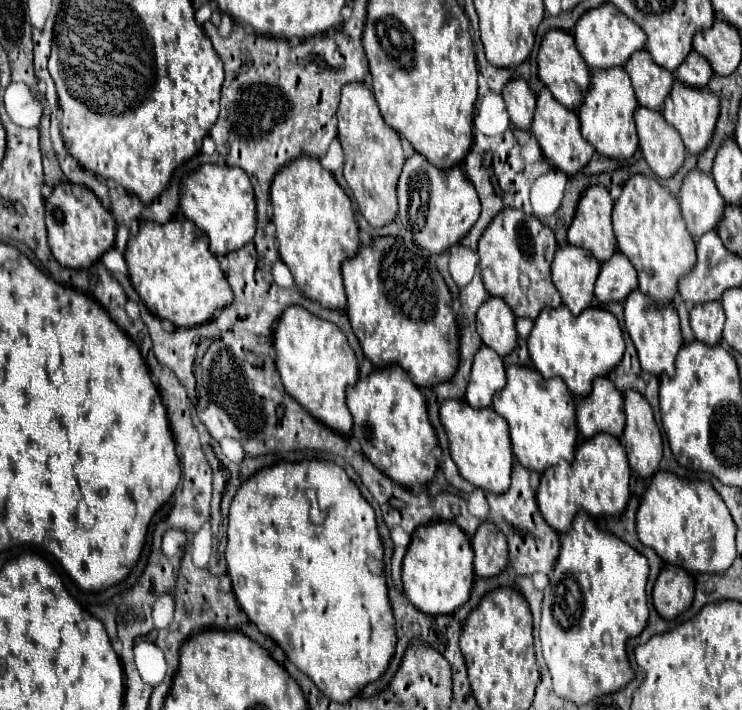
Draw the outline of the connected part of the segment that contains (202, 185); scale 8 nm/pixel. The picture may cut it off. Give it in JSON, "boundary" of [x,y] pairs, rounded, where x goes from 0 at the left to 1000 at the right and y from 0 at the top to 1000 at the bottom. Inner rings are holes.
{"boundary":[[[272,231],[261,245],[245,254],[243,293],[283,338],[283,352],[291,361],[305,361],[342,335],[345,327],[345,282],[334,248],[323,237]]]}

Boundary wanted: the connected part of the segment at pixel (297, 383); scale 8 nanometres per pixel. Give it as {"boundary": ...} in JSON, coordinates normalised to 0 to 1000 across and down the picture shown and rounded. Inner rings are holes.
{"boundary":[[[404,431],[383,437],[369,468],[372,518],[385,552],[437,600],[469,614],[474,608],[474,583],[466,572],[466,546],[482,538],[480,501],[461,465]]]}

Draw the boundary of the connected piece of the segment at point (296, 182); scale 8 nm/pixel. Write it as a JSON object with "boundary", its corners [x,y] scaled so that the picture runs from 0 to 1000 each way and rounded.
{"boundary":[[[404,220],[394,228],[388,228],[377,242],[372,242],[364,265],[364,279],[367,279],[367,313],[372,318],[372,341],[377,352],[380,369],[388,375],[394,383],[396,400],[407,408],[407,414],[437,434],[445,437],[466,437],[466,414],[461,403],[461,389],[458,389],[458,375],[466,363],[474,363],[482,358],[485,349],[485,335],[482,335],[482,315],[474,299],[474,285],[469,273],[458,265],[447,242],[437,239],[429,223],[420,220]]]}

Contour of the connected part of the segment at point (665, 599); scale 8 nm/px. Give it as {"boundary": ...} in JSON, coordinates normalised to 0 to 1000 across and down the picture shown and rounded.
{"boundary":[[[898,794],[881,823],[879,845],[884,854],[884,862],[895,873],[906,873],[914,865],[919,865],[925,856],[930,856],[935,842],[935,817],[927,806],[919,800],[911,800],[906,794]]]}

